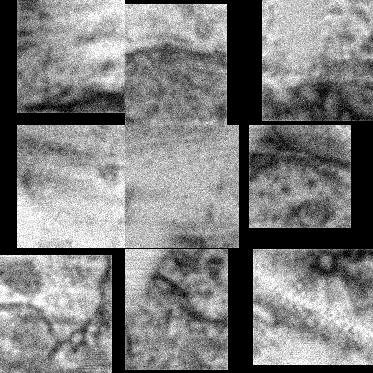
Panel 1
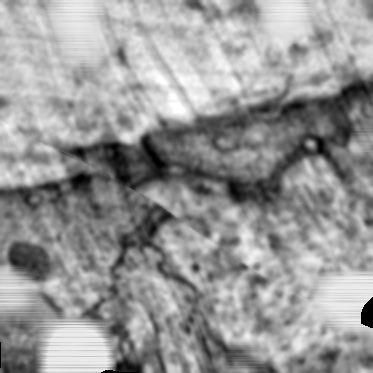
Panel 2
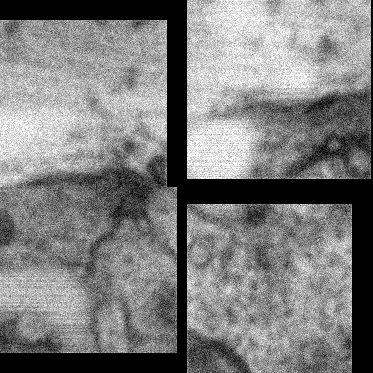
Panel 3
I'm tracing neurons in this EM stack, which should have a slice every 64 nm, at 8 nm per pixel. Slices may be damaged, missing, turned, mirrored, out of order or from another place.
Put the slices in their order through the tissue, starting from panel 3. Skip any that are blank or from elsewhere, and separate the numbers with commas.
3, 2, 1

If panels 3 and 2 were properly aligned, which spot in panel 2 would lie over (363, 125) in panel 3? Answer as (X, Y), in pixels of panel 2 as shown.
(335, 124)

